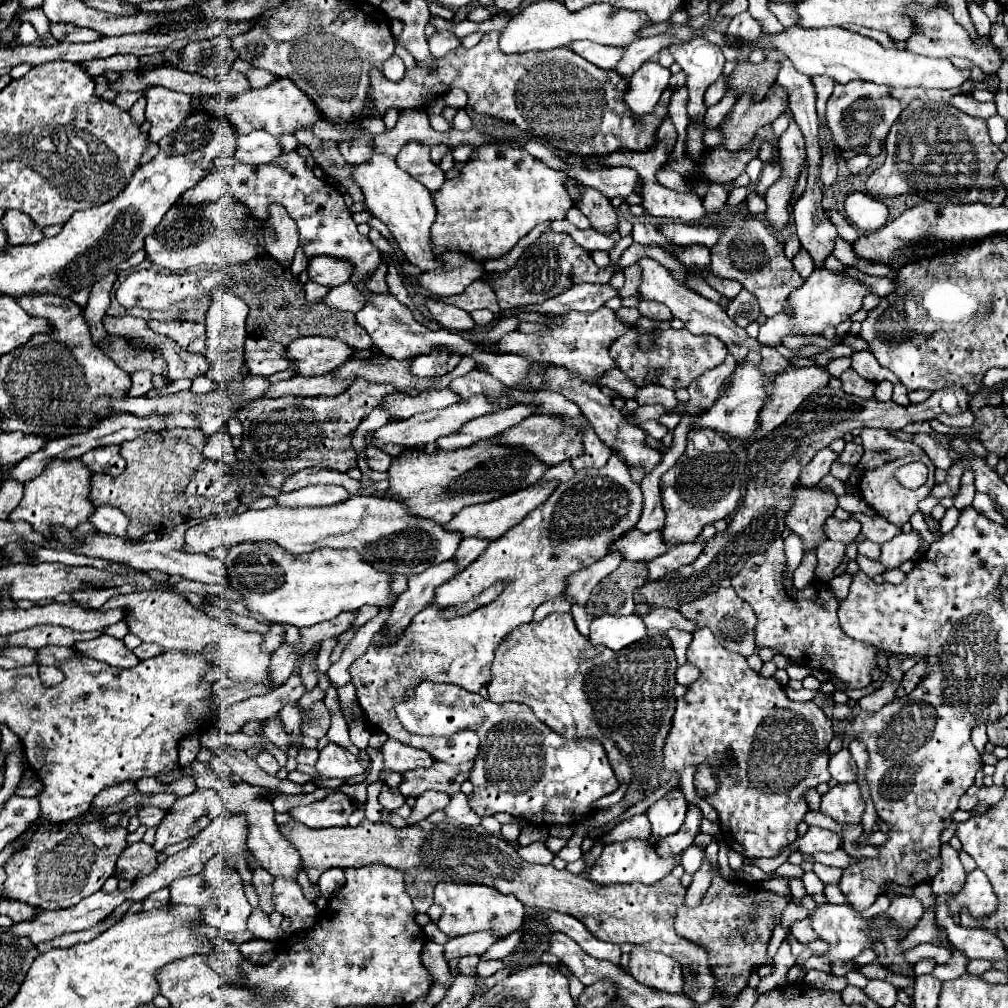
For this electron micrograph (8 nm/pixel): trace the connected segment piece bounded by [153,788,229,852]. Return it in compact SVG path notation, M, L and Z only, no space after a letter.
M197 788L193 794L175 800L175 804L167 810L167 816L157 828L153 848L161 852L175 842L193 838L203 828L207 828L213 818L225 814L229 814L229 810L215 790Z

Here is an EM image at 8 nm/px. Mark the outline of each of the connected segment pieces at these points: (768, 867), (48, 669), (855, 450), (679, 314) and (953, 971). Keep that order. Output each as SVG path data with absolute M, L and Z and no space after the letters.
M788 849L779 856L774 858L754 858L751 859L751 863L759 867L763 872L774 872L781 864L786 862L787 858L795 852L794 849Z
M40 666L39 676L44 686L51 687L64 680L64 674L56 666Z
M849 442L849 444L845 444L845 448L839 456L839 462L847 464L847 466L855 466L855 464L859 464L861 456L863 456L863 446L855 444L855 442Z
M643 258L643 260L639 260L639 266L641 266L641 270L643 270L643 282L641 282L639 294L645 296L645 298L649 298L649 300L663 302L665 306L669 306L669 310L673 312L673 316L679 318L679 320L685 324L685 328L687 328L689 332L693 332L693 334L713 334L713 336L719 336L719 338L727 344L729 352L735 356L737 362L745 362L745 360L747 360L747 352L749 352L749 350L757 350L757 352L761 354L763 372L779 374L779 372L783 372L783 370L789 368L789 360L787 360L785 356L781 356L775 348L763 346L759 340L751 338L743 328L739 328L739 326L727 316L727 312L725 312L719 304L715 304L715 302L703 298L701 294L689 290L685 284L677 284L677 282L673 280L673 276L669 274L669 270L663 268L657 260Z
M953 950L951 958L933 970L933 976L939 980L955 980L955 978L967 974L967 964L969 964L969 958L963 952Z

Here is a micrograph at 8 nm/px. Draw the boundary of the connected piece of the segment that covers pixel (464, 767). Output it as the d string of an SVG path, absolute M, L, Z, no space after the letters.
M435 762L431 768L415 768L403 774L403 780L399 784L399 792L409 798L417 798L427 790L439 790L449 796L459 792L459 786L463 780L469 778L469 770L473 768L473 762L465 762L461 766L451 766L443 762Z

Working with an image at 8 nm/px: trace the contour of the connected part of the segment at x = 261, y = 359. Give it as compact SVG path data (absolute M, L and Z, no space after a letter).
M247 338L245 342L245 364L251 374L271 376L275 372L287 370L291 360L287 360L287 346L277 344L267 338Z

